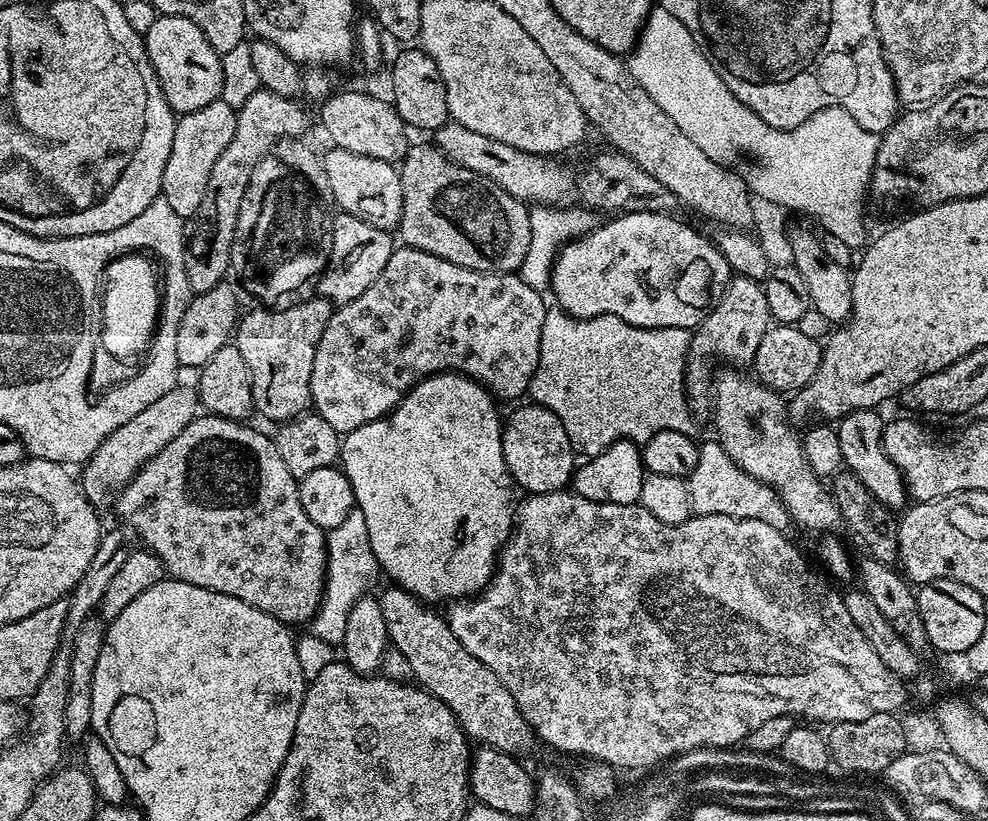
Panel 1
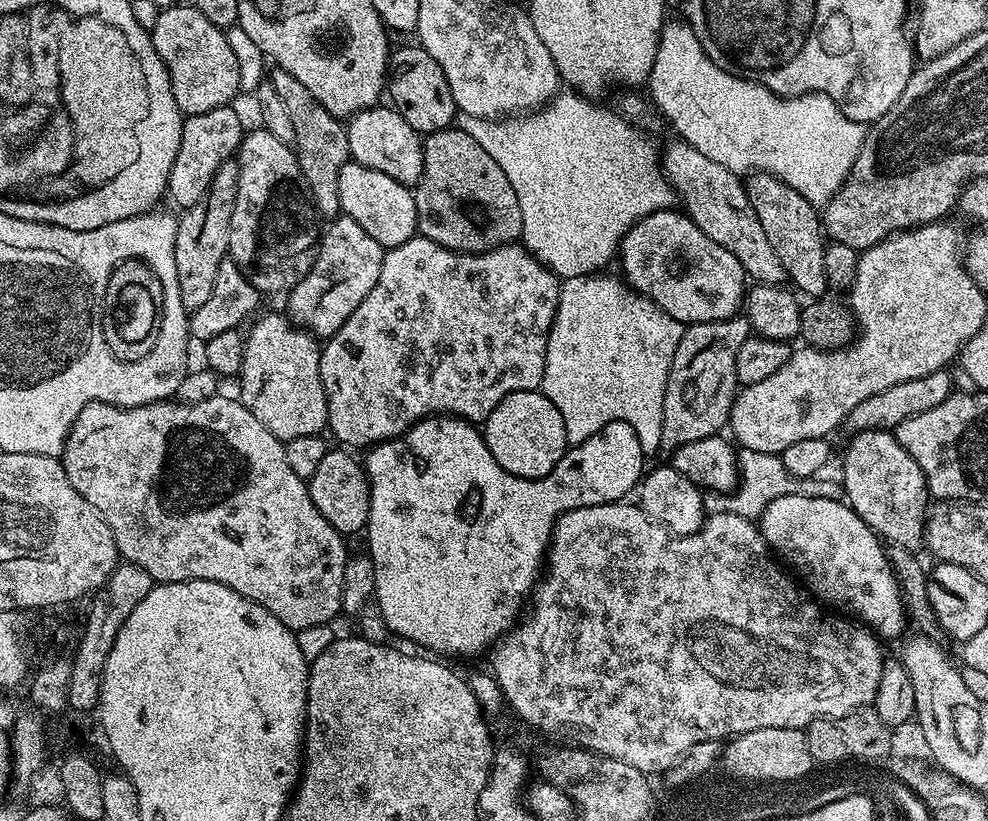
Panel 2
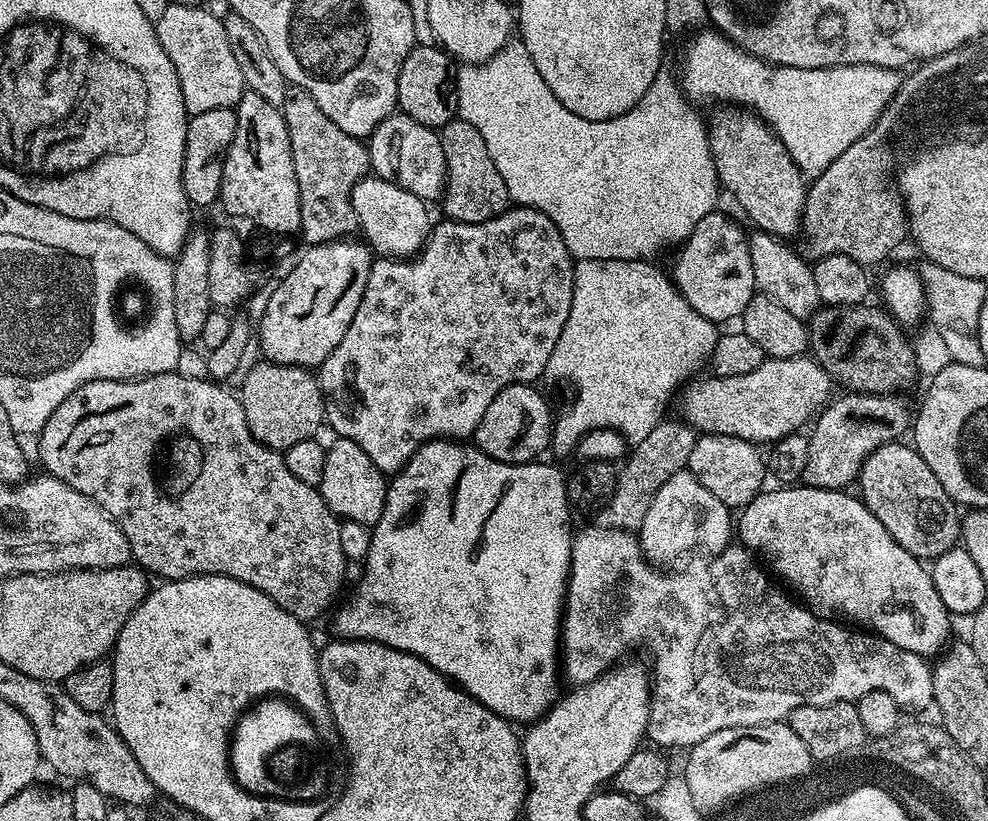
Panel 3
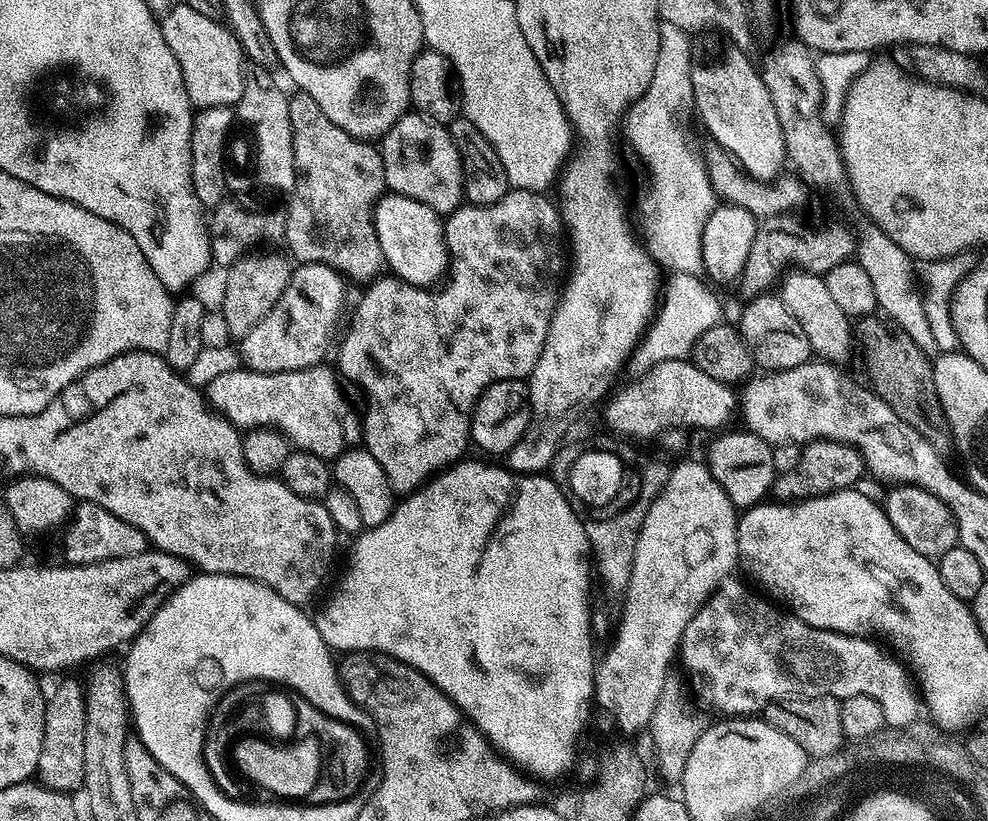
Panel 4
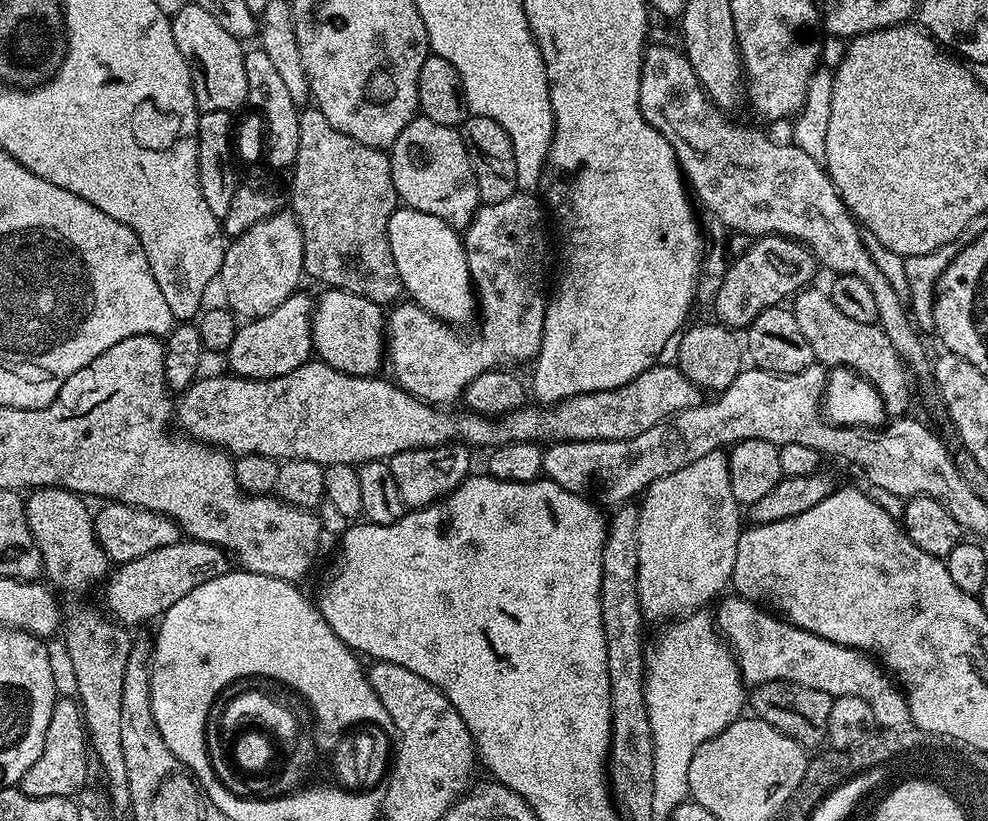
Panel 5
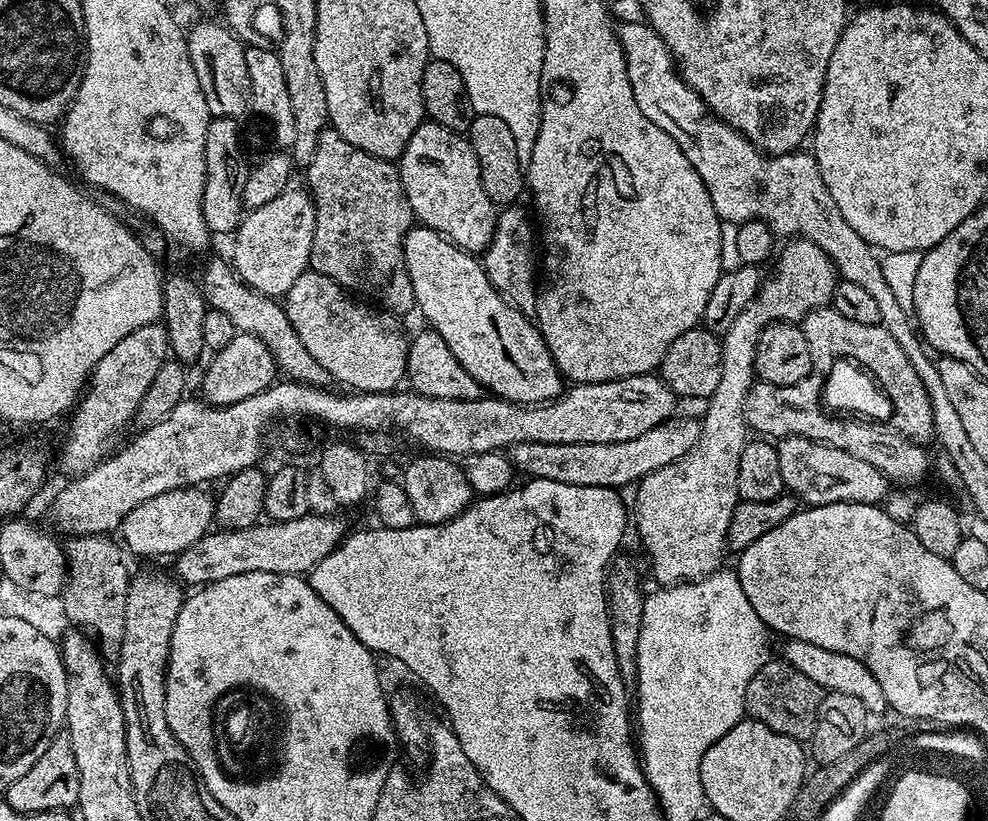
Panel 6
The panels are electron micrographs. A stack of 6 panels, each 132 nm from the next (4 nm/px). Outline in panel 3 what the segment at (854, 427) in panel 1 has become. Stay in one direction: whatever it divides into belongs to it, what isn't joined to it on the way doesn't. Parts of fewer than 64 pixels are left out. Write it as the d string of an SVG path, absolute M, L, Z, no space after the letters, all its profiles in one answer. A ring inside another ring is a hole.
M904 442L881 444L865 458L858 479L862 486L861 500L870 514L874 514L874 518L878 518L878 522L890 530L890 538L894 538L902 550L910 550L910 554L922 562L931 562L946 554L946 550L957 547L962 536L962 516L956 513L958 505L950 498L950 494L946 494L946 490L942 490L942 482L934 478L934 470L922 462L915 448Z

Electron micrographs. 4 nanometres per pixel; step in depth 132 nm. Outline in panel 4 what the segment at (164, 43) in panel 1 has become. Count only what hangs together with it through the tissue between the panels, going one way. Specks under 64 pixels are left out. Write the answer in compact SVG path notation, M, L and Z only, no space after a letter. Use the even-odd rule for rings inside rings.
M178 2L174 10L170 10L170 14L162 17L160 29L166 38L166 46L170 46L170 54L178 58L182 82L186 86L186 94L193 109L214 106L226 108L239 102L242 98L246 57L238 38L227 24L214 18L206 18L206 14L198 14L198 10Z

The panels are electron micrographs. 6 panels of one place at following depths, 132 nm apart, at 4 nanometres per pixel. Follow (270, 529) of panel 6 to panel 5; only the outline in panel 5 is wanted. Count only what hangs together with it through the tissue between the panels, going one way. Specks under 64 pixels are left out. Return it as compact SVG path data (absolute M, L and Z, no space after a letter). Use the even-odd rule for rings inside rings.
M181 538L170 546L162 546L150 554L142 554L142 558L127 560L119 565L103 585L103 607L125 626L144 624L152 619L155 621L163 616L167 608L174 606L178 598L186 598L186 594L202 586L202 582L210 582L210 578L229 571L230 556L224 549L210 542Z

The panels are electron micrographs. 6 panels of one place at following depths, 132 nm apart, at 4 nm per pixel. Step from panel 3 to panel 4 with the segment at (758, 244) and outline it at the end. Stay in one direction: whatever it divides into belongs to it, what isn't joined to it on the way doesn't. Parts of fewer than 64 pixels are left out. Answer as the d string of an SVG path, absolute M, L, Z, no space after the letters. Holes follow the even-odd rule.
M803 270L785 271L778 284L778 295L786 310L794 314L798 326L802 326L806 338L810 338L813 353L821 361L841 362L847 356L848 344L850 348L850 317L838 310L837 304L826 290L823 275Z

